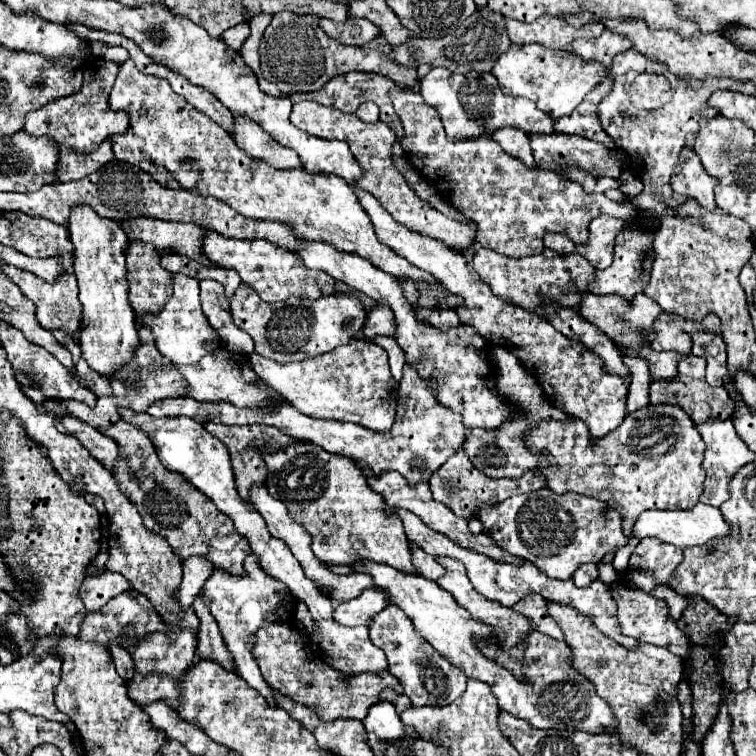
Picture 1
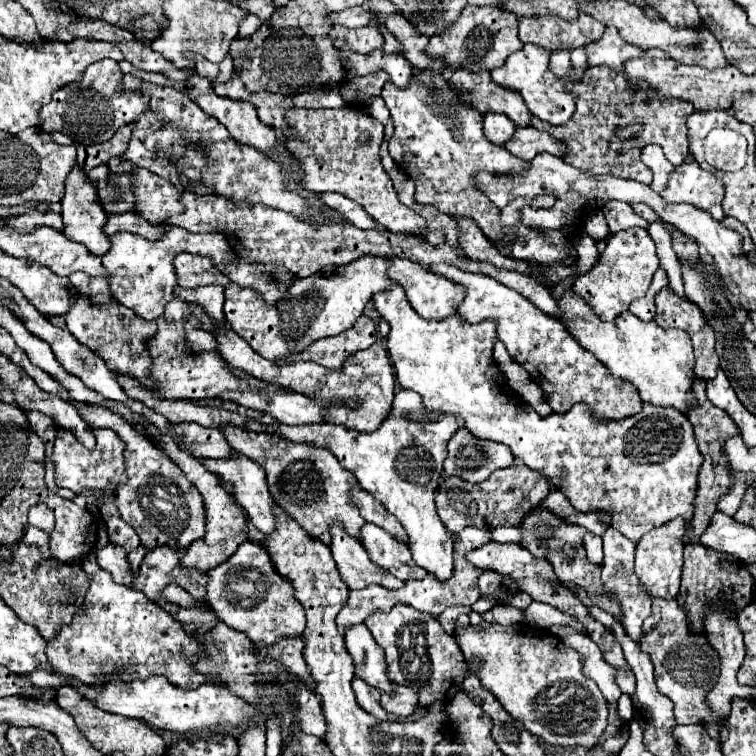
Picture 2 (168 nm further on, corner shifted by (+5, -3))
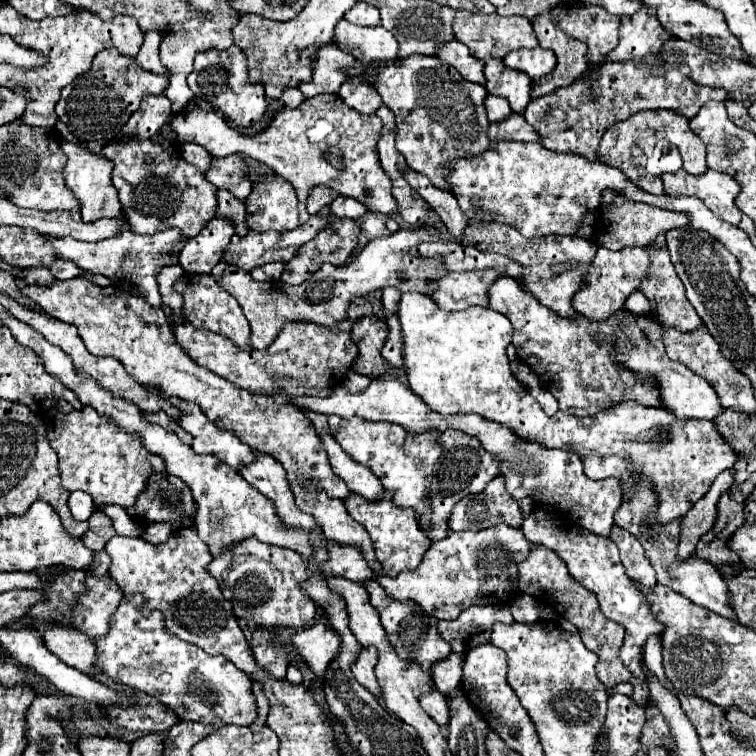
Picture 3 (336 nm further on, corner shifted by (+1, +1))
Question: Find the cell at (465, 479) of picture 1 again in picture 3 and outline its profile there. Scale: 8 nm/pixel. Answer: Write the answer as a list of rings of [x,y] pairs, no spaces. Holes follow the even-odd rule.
[[[496,476],[484,492],[480,492],[478,496],[466,496],[464,500],[460,500],[450,516],[450,530],[484,530],[496,524],[510,524],[514,528],[520,528],[520,524],[524,522],[524,518],[528,516],[528,512],[532,512],[534,508],[534,500],[514,500],[506,488],[504,488],[504,476]]]

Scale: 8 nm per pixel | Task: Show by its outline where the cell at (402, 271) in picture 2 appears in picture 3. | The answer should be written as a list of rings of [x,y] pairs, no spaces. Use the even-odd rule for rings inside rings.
[[[484,270],[484,272],[450,272],[446,278],[440,278],[436,282],[436,290],[430,294],[430,298],[444,310],[464,310],[468,306],[484,306],[488,308],[488,288],[498,280],[500,272]]]

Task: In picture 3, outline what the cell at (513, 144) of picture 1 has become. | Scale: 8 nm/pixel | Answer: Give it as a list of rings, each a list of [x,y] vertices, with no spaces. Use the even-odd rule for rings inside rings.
[[[488,94],[484,98],[484,108],[486,108],[486,116],[490,122],[500,122],[512,114],[508,100],[504,100],[500,96],[492,96],[492,94]]]

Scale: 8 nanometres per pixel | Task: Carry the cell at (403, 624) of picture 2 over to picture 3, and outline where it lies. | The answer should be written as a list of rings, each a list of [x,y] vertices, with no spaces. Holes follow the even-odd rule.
[[[368,580],[364,582],[364,588],[370,596],[370,604],[372,608],[376,608],[378,616],[380,616],[380,624],[384,626],[386,634],[388,634],[388,640],[392,642],[394,650],[404,658],[404,660],[410,660],[410,662],[416,662],[420,664],[426,672],[432,672],[432,664],[446,658],[452,650],[448,646],[448,642],[438,634],[436,630],[436,618],[426,614],[416,602],[402,602],[402,600],[396,600],[392,596],[388,596],[384,592],[384,588],[380,588],[380,584],[376,584],[374,580]]]

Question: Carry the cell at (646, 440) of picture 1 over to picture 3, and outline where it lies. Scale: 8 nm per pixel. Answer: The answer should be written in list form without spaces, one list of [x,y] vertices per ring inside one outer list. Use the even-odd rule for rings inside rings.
[[[404,292],[398,316],[404,334],[408,384],[432,410],[440,414],[480,414],[508,426],[530,442],[572,450],[580,456],[584,472],[592,480],[614,476],[622,488],[634,488],[636,476],[628,472],[628,464],[636,464],[642,474],[654,478],[660,500],[658,522],[662,524],[684,516],[708,492],[712,480],[736,464],[736,452],[716,432],[714,422],[680,420],[666,408],[622,402],[586,418],[560,410],[554,416],[546,416],[510,370],[506,346],[512,342],[512,324],[500,312],[482,306],[446,312],[428,296]]]

